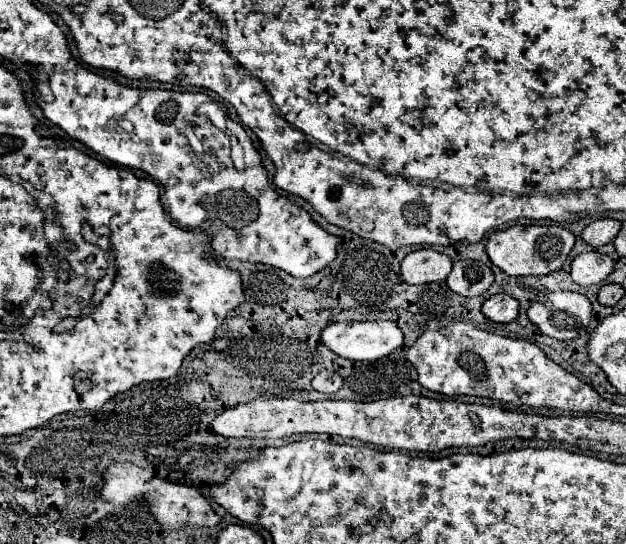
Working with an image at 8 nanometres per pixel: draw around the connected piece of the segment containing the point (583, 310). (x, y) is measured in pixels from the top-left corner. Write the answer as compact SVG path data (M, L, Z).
M554 292L528 308L530 322L546 336L572 340L588 330L592 304L578 292Z

